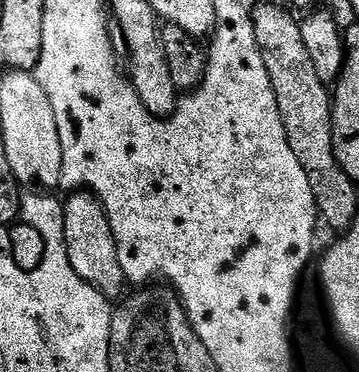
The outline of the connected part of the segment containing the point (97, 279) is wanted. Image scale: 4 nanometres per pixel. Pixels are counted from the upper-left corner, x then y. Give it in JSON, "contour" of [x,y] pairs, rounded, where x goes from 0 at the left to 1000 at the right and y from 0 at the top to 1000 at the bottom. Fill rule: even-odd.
{"contour":[[[212,513],[192,530],[201,532],[178,540],[178,651],[184,685],[195,685],[195,718],[206,718],[220,745],[292,798],[331,801],[348,785],[351,758],[329,707],[329,664],[318,653],[318,621],[306,621],[306,589],[290,548],[242,513]]]}

